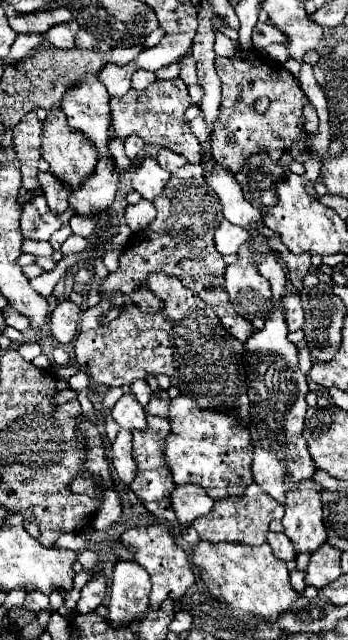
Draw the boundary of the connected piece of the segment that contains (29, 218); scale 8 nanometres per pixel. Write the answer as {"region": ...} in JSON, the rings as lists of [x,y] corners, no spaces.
{"region":[[[35,195],[23,205],[23,215],[21,215],[21,233],[25,239],[35,239],[35,241],[49,241],[49,237],[61,229],[63,225],[69,223],[73,217],[73,211],[67,209],[61,215],[49,215],[49,207],[43,199],[43,195]]]}

